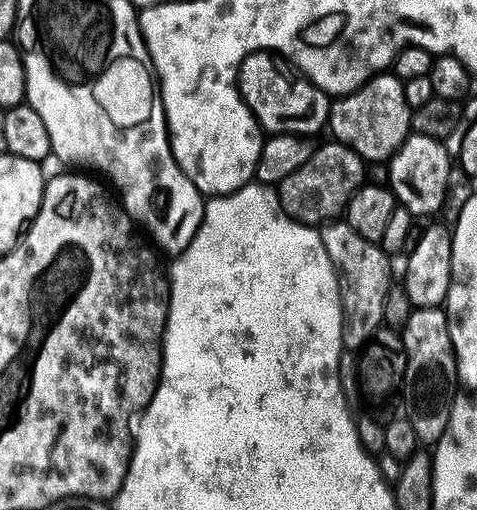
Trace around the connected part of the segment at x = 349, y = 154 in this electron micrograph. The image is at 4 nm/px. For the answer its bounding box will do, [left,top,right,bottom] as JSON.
[278,140,366,227]

